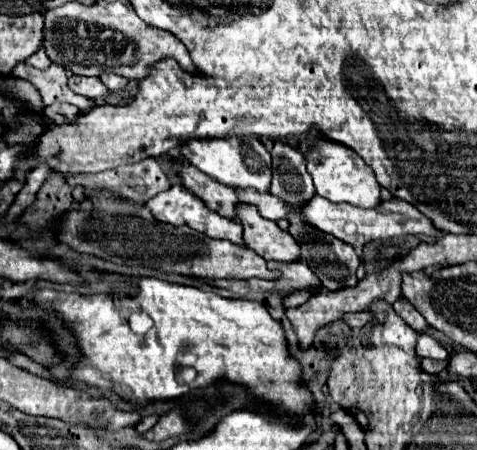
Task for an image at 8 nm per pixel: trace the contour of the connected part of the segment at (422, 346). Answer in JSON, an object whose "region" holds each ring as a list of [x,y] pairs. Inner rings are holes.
{"region":[[[420,333],[416,339],[416,355],[418,357],[430,357],[430,359],[448,359],[448,351],[432,337],[426,333]]]}

